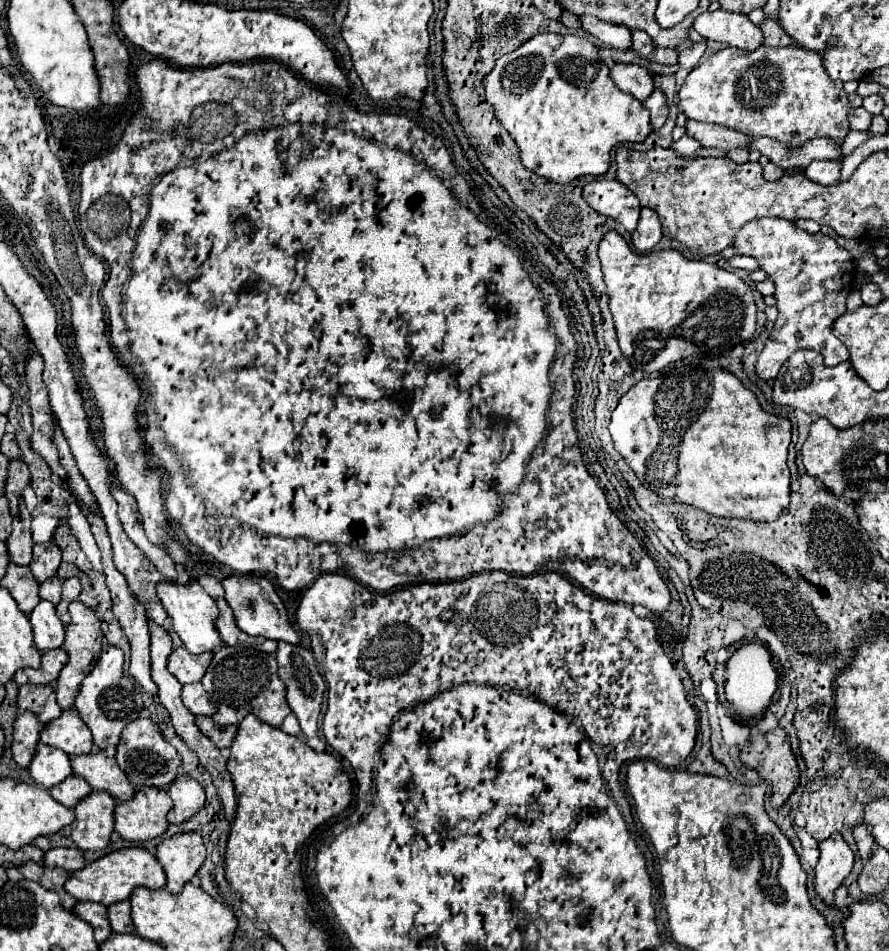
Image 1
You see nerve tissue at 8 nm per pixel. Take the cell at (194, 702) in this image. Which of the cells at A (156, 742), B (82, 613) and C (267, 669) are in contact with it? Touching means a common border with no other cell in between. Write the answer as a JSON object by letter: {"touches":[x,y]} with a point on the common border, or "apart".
{"A":"apart","B":"apart","C":{"touches":[208,697]}}

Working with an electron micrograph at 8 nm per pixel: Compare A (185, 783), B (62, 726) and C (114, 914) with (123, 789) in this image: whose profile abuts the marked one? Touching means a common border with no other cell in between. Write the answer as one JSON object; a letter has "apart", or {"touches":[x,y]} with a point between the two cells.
{"A":"apart","B":{"touches":[80,754]},"C":"apart"}

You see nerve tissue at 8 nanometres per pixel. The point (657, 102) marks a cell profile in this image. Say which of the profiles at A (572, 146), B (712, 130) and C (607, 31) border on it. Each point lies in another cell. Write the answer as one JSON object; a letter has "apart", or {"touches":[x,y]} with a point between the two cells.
{"A":{"touches":[649,116]},"B":"apart","C":"apart"}

